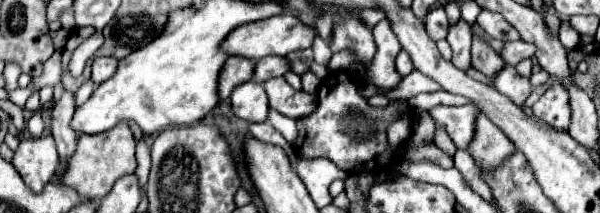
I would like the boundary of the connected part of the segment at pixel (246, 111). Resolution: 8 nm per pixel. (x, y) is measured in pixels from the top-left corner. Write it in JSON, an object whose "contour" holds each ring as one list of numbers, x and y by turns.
{"contour":[[256,81,242,83,230,95,232,113,250,123,262,123,268,117,268,97,264,95,264,87]]}

